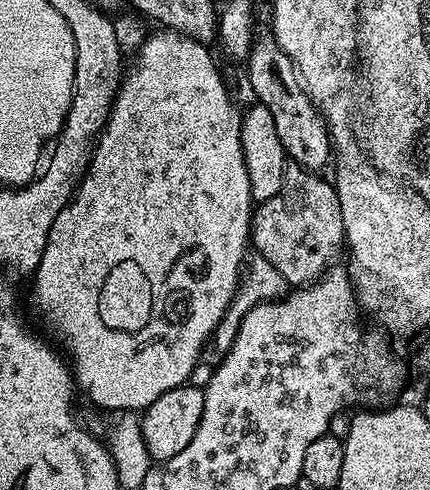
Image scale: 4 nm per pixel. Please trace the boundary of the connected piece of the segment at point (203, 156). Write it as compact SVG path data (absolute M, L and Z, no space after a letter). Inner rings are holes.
M152 33L147 38L134 55L135 67L132 70L130 67L124 73L115 103L95 143L91 163L87 165L71 201L65 208L61 208L61 212L57 212L57 220L53 220L53 228L49 228L49 240L45 240L45 252L39 266L33 271L35 287L31 294L35 297L35 306L43 313L48 328L63 341L62 349L69 359L76 387L93 405L100 406L106 412L143 412L159 396L164 396L165 392L184 385L190 379L187 377L194 372L203 354L203 345L212 341L215 329L230 307L249 254L253 199L249 188L249 172L245 168L245 156L241 148L243 114L235 107L207 51L210 49L204 43L195 42L184 34L159 33L163 34Z

